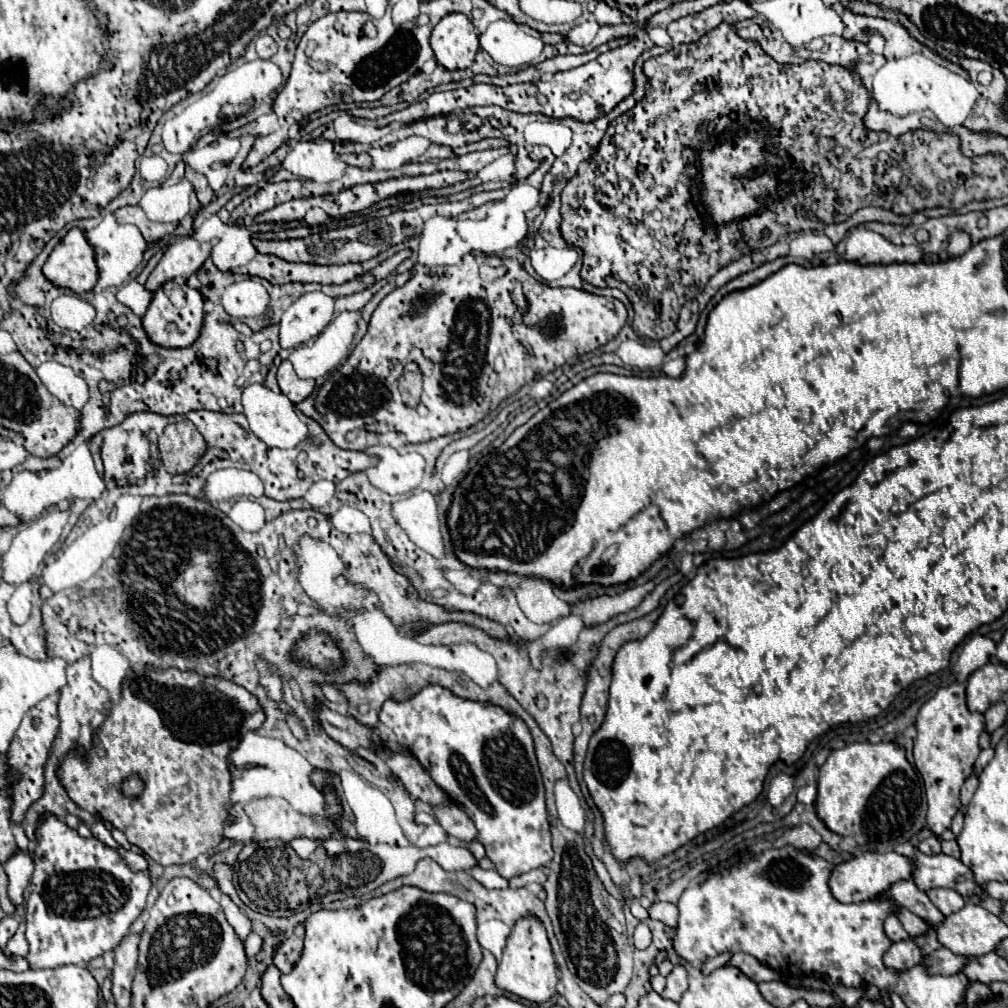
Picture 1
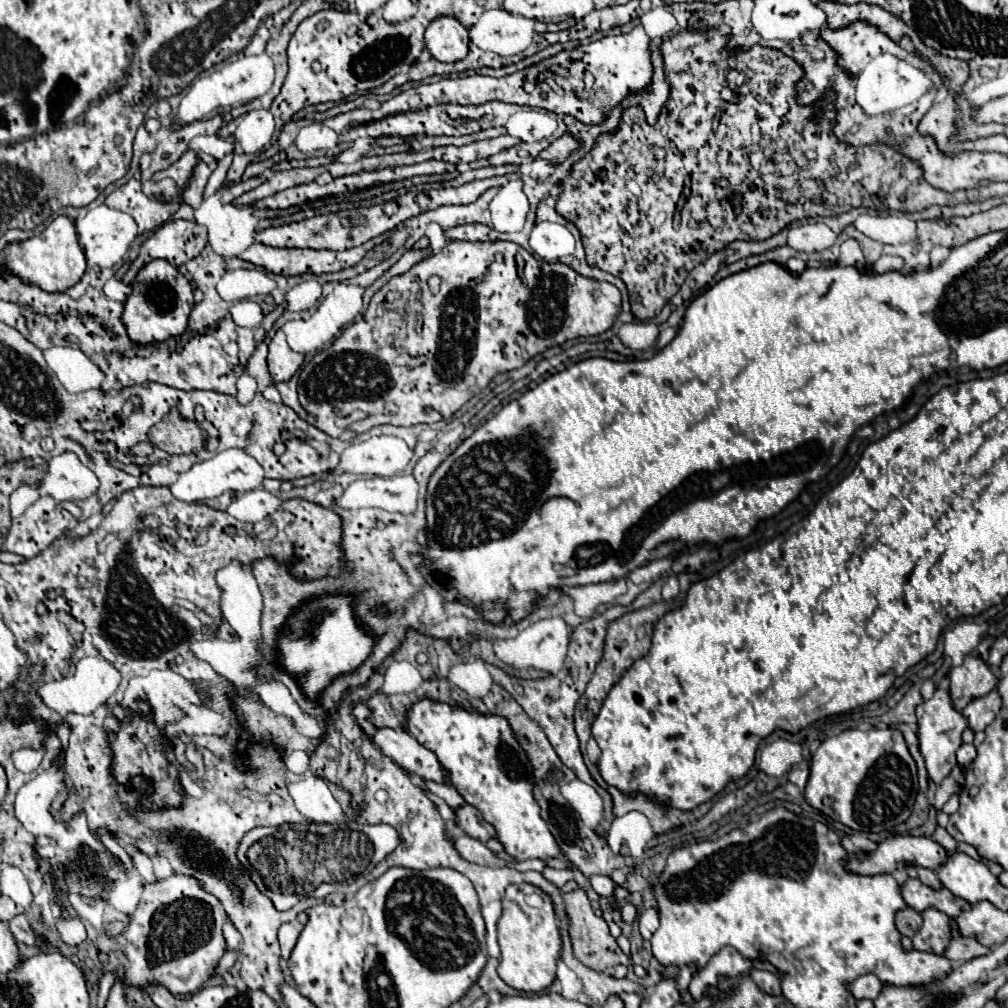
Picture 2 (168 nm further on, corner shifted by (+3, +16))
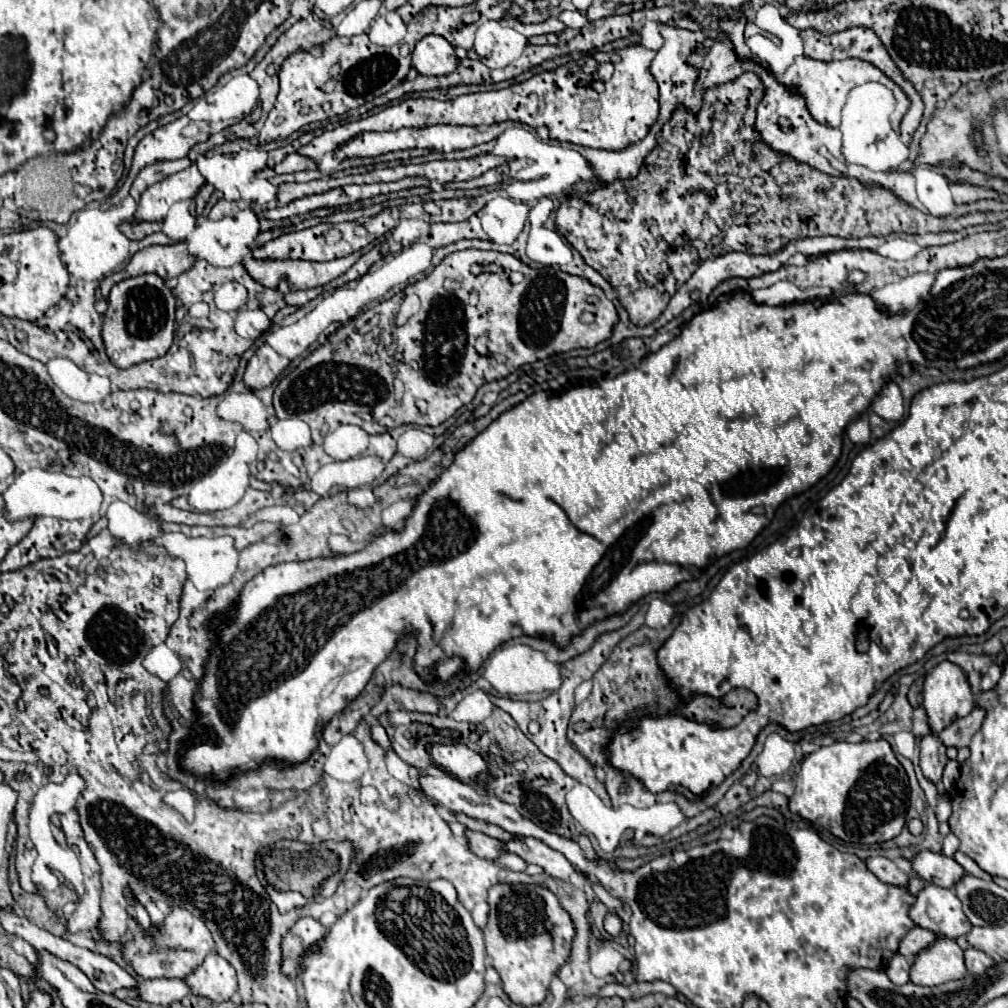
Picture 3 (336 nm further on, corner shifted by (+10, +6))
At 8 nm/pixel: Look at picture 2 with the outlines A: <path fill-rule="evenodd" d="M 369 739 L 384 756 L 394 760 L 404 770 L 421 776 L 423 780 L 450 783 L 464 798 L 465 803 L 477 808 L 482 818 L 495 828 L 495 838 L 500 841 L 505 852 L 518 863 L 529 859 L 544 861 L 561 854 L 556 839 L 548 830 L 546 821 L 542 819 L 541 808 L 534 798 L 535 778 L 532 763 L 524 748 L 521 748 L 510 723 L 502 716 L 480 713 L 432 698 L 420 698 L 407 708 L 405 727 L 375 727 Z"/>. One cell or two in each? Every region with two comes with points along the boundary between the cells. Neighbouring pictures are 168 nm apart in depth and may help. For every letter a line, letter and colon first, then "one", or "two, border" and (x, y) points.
A: two, border (405, 727), (409, 733), (436, 756), (439, 766), (446, 774), (449, 782)

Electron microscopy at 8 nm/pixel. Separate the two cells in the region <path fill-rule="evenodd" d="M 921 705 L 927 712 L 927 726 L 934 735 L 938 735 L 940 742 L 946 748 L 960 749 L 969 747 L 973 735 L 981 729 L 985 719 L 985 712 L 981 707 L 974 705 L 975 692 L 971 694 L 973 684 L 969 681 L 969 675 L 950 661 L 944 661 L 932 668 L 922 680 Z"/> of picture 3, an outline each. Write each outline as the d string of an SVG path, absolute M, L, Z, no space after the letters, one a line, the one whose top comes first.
M944 661L932 668L922 680L922 701L921 705L927 712L927 726L934 735L938 735L946 726L950 726L959 718L963 718L970 714L974 707L975 692L971 694L973 684L969 681L969 675L950 661Z
M974 705L970 714L957 719L955 722L951 723L950 726L946 726L945 730L942 730L941 733L938 734L938 738L946 748L953 747L960 749L969 747L973 735L981 729L984 719L984 710Z

